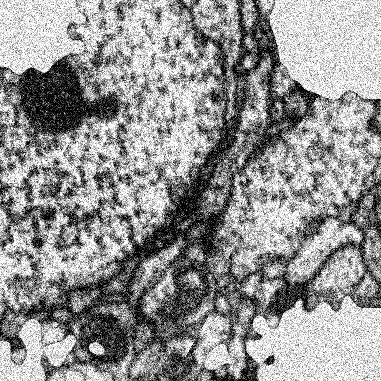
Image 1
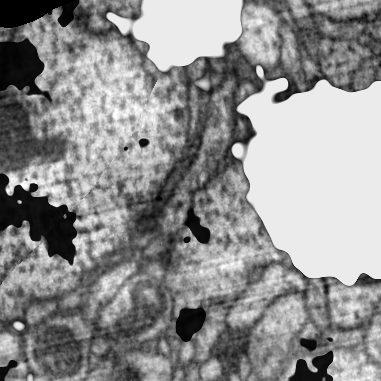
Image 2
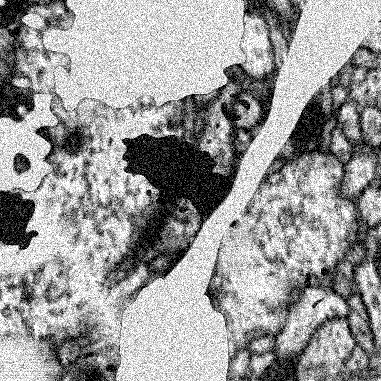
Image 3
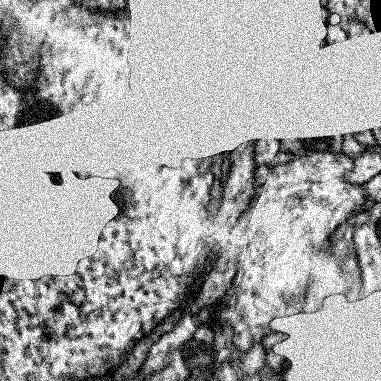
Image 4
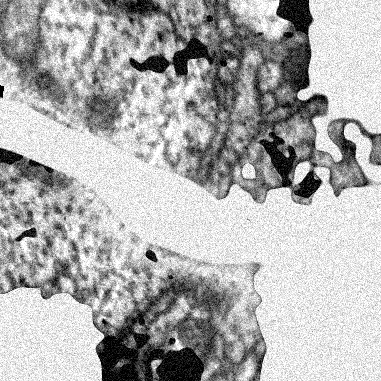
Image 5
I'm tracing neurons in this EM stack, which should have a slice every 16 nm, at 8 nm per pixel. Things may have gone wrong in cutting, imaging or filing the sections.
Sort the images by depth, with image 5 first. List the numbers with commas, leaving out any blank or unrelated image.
5, 4, 3, 1, 2

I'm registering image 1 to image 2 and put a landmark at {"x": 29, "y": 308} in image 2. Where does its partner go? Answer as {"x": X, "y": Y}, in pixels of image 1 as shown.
{"x": 73, "y": 297}

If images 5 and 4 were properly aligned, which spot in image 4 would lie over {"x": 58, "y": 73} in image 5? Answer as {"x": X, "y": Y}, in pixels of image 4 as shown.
{"x": 57, "y": 100}

